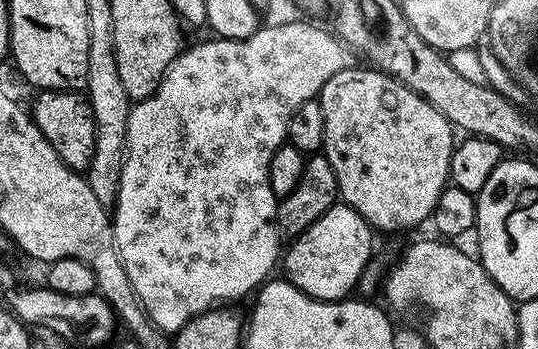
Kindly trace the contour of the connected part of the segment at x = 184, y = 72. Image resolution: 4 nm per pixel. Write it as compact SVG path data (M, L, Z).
M283 23L280 27L263 25L253 31L247 39L211 37L208 43L199 43L196 47L188 46L171 62L152 95L138 100L130 108L123 168L120 171L119 188L113 206L115 243L121 265L124 266L129 284L133 287L133 293L157 330L174 333L201 313L220 305L231 305L234 299L243 299L247 294L250 296L268 282L272 274L270 271L280 262L281 236L275 227L275 214L279 204L269 185L269 161L275 150L288 138L289 128L295 119L295 110L310 99L312 102L325 85L325 81L329 81L329 77L333 77L338 71L344 71L353 63L352 49L343 43L338 35L324 27L318 27L315 23Z

